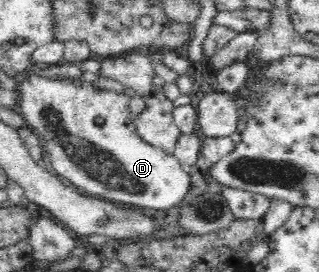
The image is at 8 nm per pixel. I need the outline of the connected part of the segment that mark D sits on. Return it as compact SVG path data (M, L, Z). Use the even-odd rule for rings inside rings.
M30 75L18 84L19 90L22 92L22 113L26 119L26 126L31 128L38 136L39 142L42 145L42 150L49 154L49 160L52 162L52 167L56 169L57 176L63 176L74 185L85 190L87 195L102 197L106 200L114 202L128 202L128 205L142 206L142 208L156 208L156 210L168 210L168 208L178 208L181 204L185 203L185 198L190 192L192 186L191 176L186 173L180 162L170 154L165 154L163 150L154 148L150 144L146 144L133 129L133 122L131 120L134 115L130 113L129 101L130 98L125 94L117 94L100 88L94 88L90 82L82 82L79 78L64 78L64 80L46 78L42 76Z

